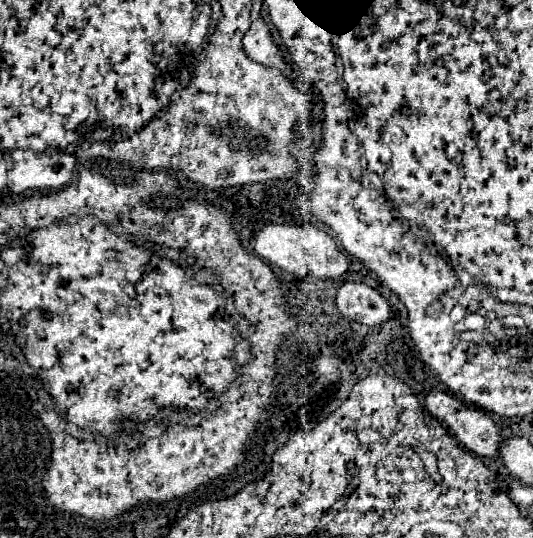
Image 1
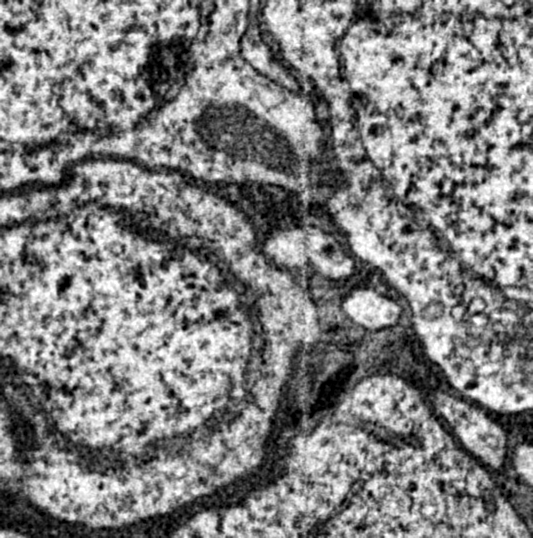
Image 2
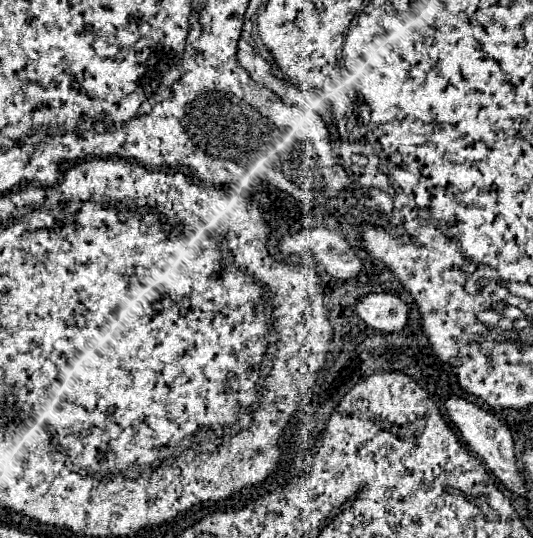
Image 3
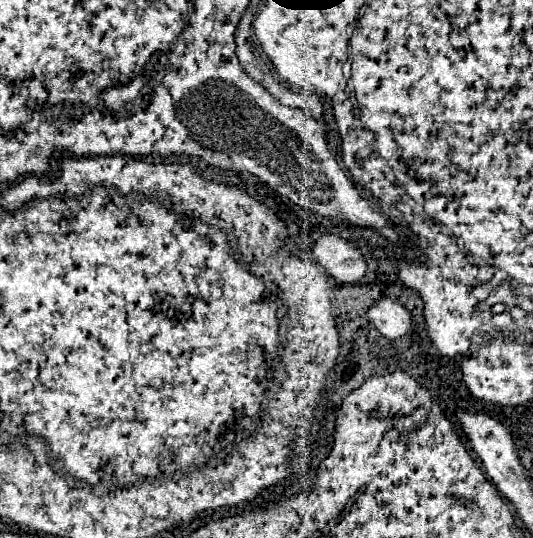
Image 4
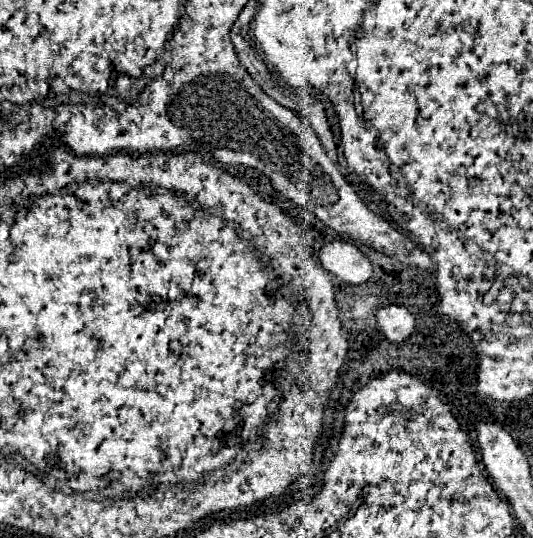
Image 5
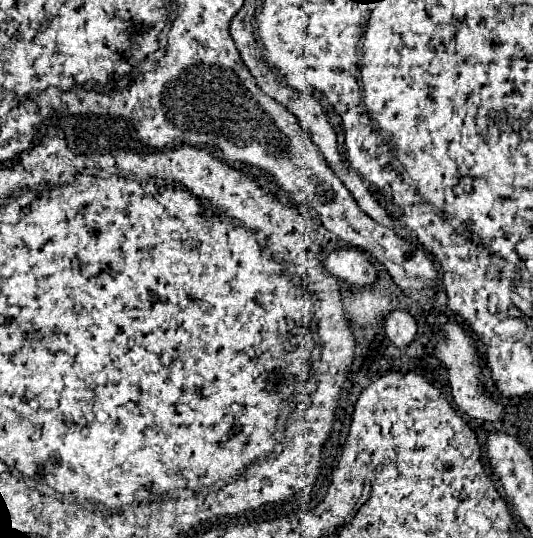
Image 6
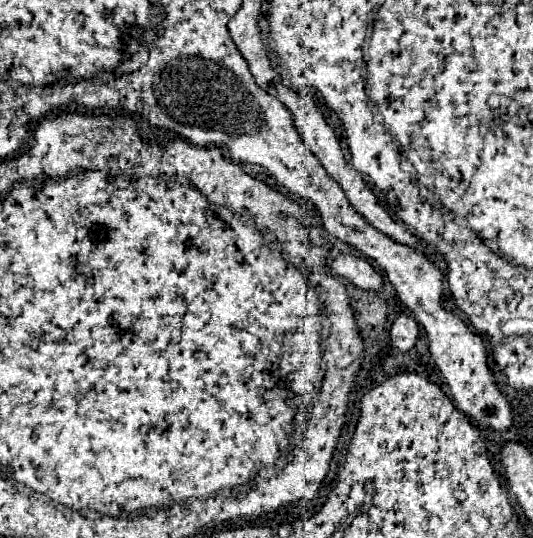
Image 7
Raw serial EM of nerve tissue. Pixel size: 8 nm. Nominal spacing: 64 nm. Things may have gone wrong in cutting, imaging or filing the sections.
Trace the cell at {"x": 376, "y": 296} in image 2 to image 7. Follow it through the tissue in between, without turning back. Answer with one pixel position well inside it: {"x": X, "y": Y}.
{"x": 404, "y": 333}

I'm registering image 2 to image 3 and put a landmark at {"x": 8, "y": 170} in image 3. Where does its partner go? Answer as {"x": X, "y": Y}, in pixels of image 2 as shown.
{"x": 10, "y": 168}

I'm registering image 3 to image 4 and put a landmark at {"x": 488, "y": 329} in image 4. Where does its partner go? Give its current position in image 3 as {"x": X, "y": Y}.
{"x": 490, "y": 327}

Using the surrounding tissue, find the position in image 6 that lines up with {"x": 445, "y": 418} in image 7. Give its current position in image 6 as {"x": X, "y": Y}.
{"x": 445, "y": 418}

